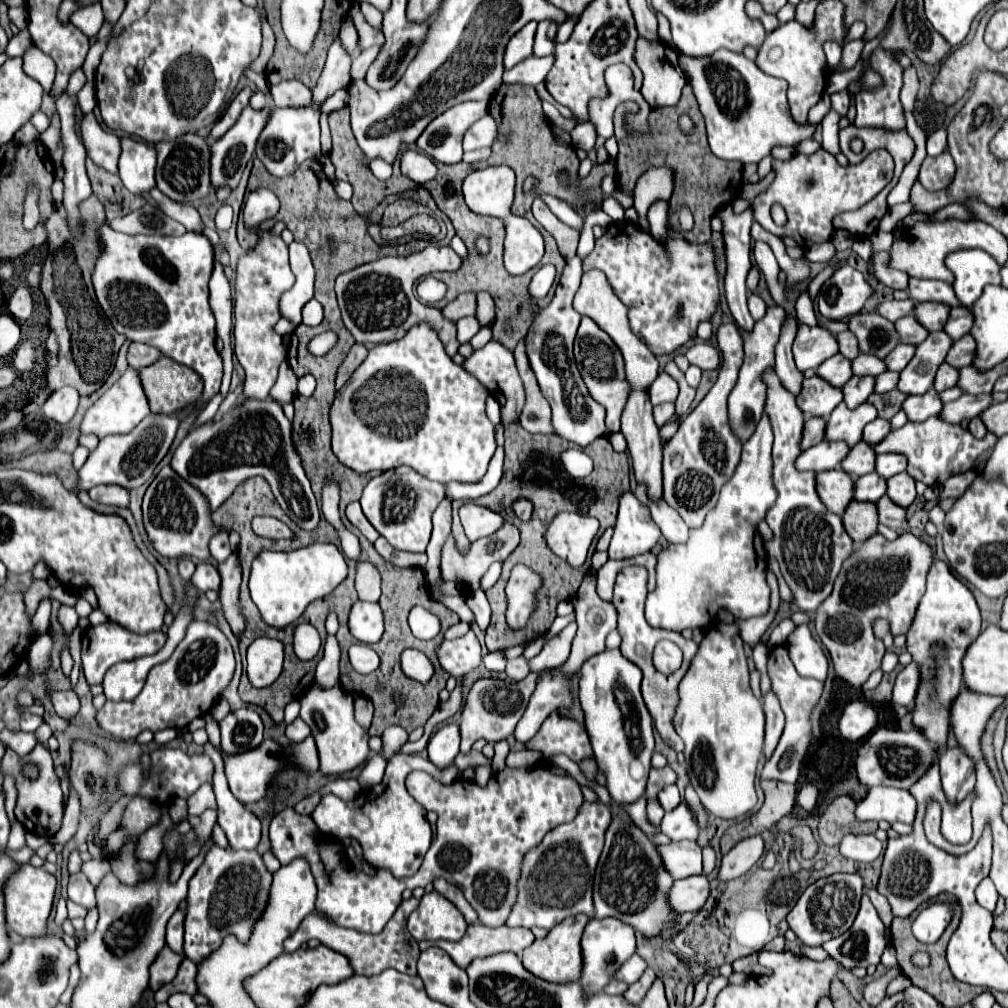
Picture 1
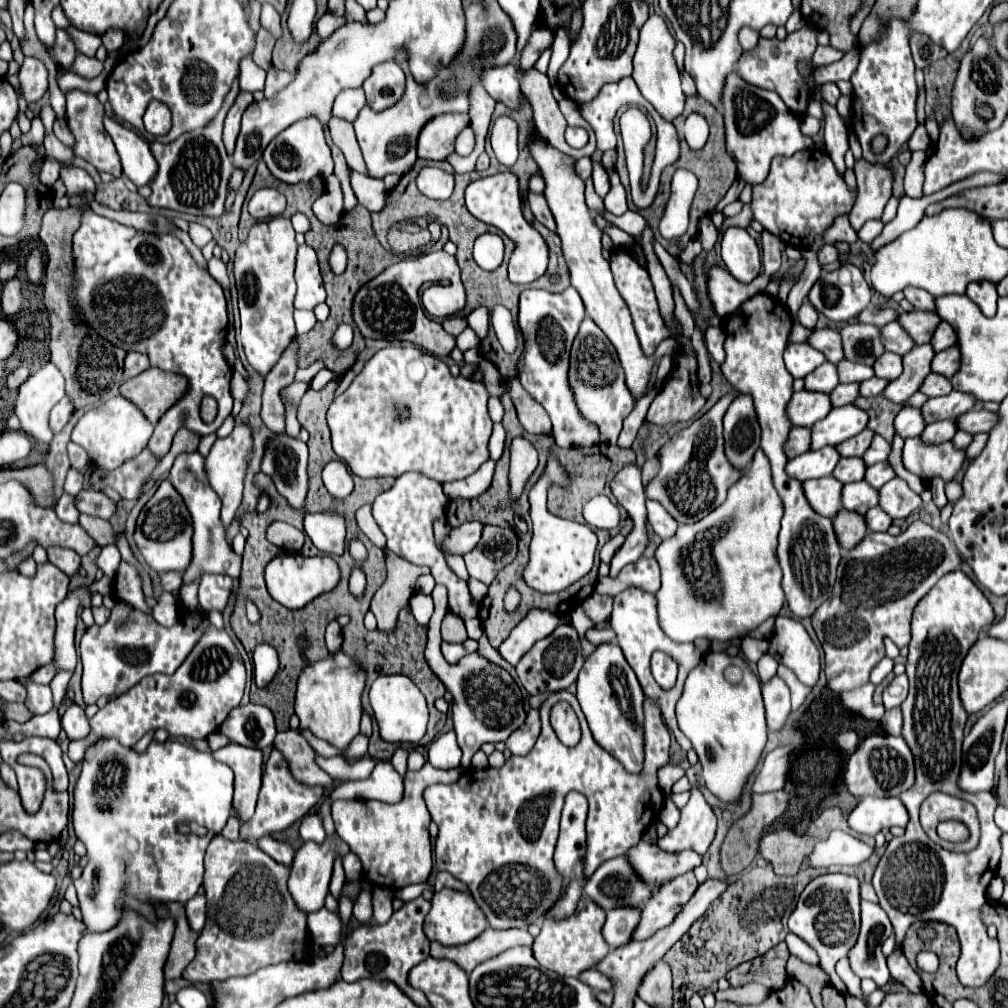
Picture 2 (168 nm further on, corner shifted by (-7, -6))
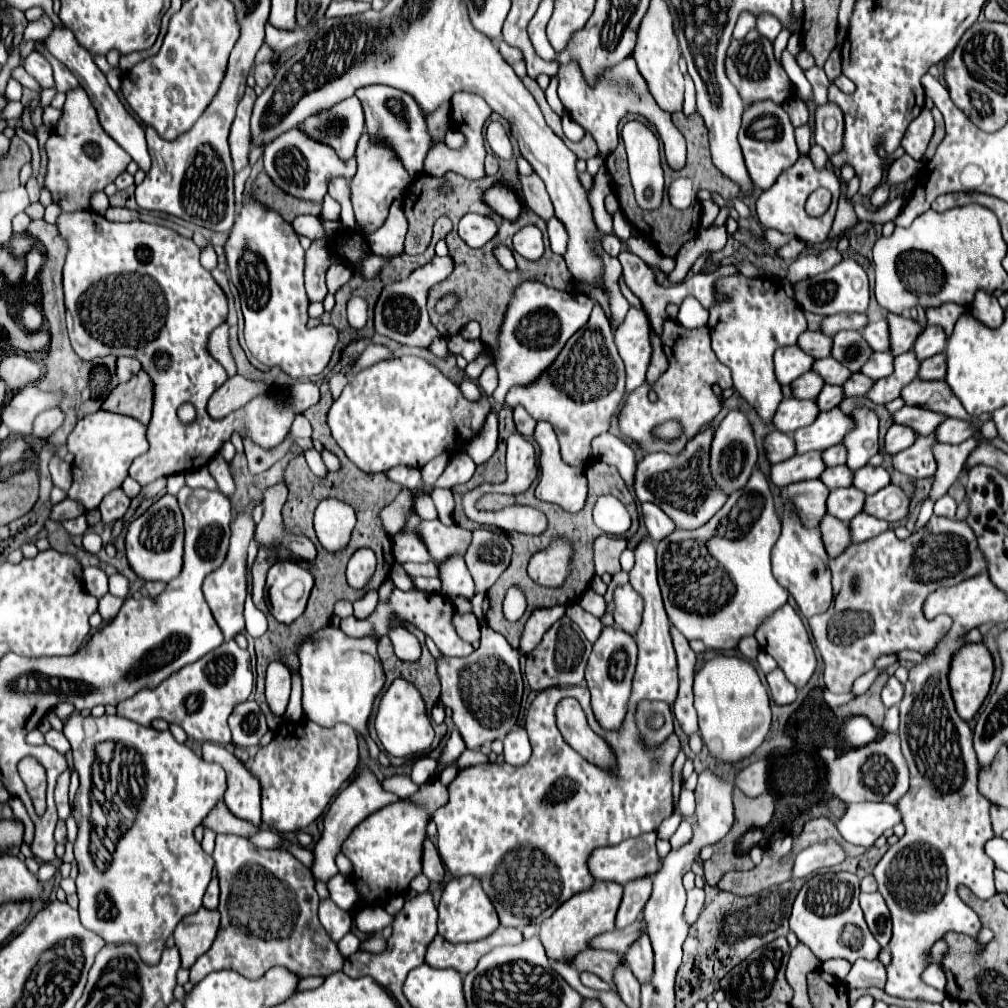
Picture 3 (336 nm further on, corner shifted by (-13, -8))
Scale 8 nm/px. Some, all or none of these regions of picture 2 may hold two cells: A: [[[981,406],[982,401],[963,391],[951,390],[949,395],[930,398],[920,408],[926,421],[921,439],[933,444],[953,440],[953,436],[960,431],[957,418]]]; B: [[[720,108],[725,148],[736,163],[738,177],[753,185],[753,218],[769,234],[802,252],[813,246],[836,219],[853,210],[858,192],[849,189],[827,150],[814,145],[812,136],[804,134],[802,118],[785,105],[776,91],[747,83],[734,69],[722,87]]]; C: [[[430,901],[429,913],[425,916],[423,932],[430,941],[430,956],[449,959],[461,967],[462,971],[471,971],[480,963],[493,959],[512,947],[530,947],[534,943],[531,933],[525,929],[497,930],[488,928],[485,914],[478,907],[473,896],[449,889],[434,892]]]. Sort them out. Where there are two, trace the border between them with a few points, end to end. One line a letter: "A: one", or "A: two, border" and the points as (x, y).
A: two, border (956, 418), (941, 418), (926, 424)
B: two, border (814, 145), (798, 150), (790, 156), (777, 155), (770, 162), (764, 179), (753, 185)
C: two, border (487, 928), (471, 941), (465, 942), (462, 945), (448, 946), (436, 941), (430, 942)

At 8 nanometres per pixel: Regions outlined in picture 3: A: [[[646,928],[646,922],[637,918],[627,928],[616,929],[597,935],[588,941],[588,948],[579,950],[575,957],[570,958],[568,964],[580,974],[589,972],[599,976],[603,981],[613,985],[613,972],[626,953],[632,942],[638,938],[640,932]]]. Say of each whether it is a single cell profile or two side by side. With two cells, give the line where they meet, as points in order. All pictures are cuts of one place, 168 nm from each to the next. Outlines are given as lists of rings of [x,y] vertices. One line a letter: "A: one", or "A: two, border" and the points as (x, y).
A: two, border (588, 948), (604, 949), (621, 955)

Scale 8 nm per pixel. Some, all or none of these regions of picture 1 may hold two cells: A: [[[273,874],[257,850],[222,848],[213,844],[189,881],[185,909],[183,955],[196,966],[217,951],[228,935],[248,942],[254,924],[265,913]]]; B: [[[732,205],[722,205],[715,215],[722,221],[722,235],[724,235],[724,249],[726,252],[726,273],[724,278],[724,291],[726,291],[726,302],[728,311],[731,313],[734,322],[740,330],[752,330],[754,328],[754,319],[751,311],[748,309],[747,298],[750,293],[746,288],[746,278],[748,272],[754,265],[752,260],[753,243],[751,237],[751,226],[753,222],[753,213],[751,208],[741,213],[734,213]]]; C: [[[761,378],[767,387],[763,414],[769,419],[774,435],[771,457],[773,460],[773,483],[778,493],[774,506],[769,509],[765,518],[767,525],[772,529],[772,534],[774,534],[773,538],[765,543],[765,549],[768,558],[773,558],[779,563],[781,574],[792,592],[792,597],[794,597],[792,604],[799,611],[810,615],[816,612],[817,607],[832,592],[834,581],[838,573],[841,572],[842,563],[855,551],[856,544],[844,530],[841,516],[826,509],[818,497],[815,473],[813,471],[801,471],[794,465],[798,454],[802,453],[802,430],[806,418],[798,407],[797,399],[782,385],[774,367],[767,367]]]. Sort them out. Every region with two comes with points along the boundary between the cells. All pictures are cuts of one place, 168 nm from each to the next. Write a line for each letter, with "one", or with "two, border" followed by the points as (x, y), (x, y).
A: one
B: one
C: one

